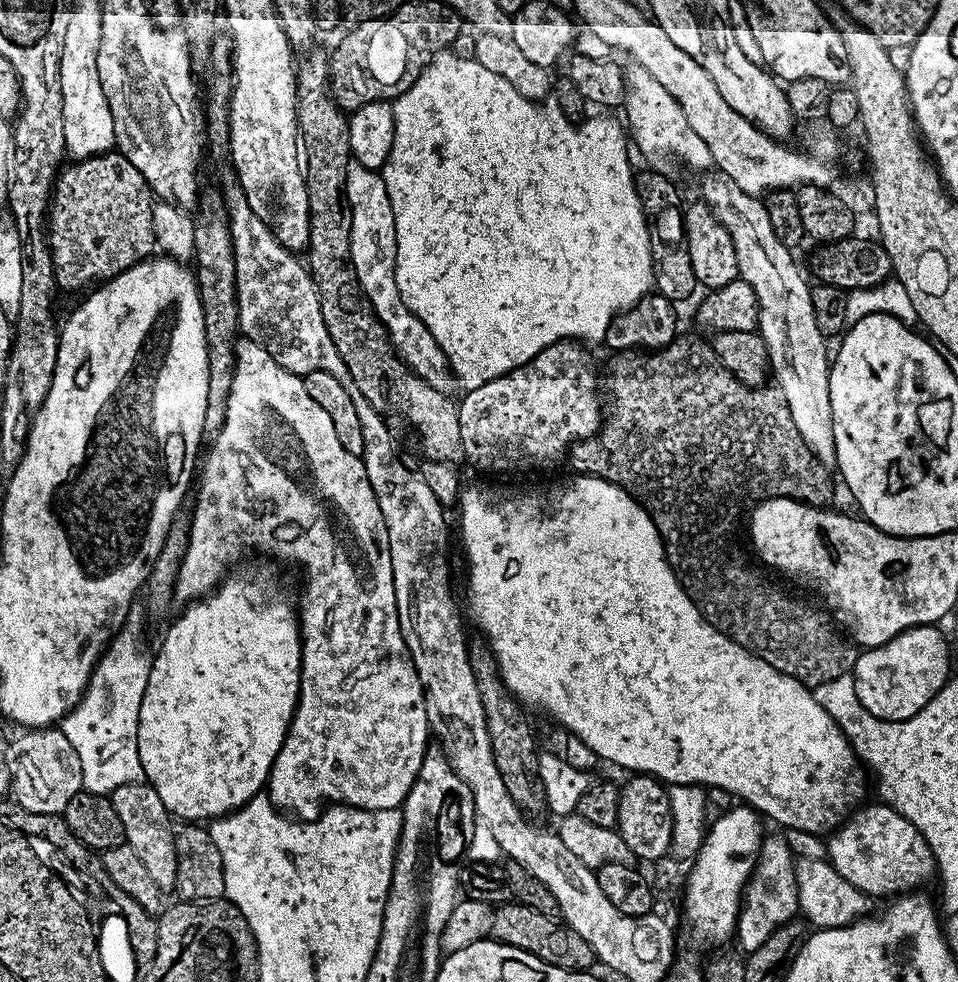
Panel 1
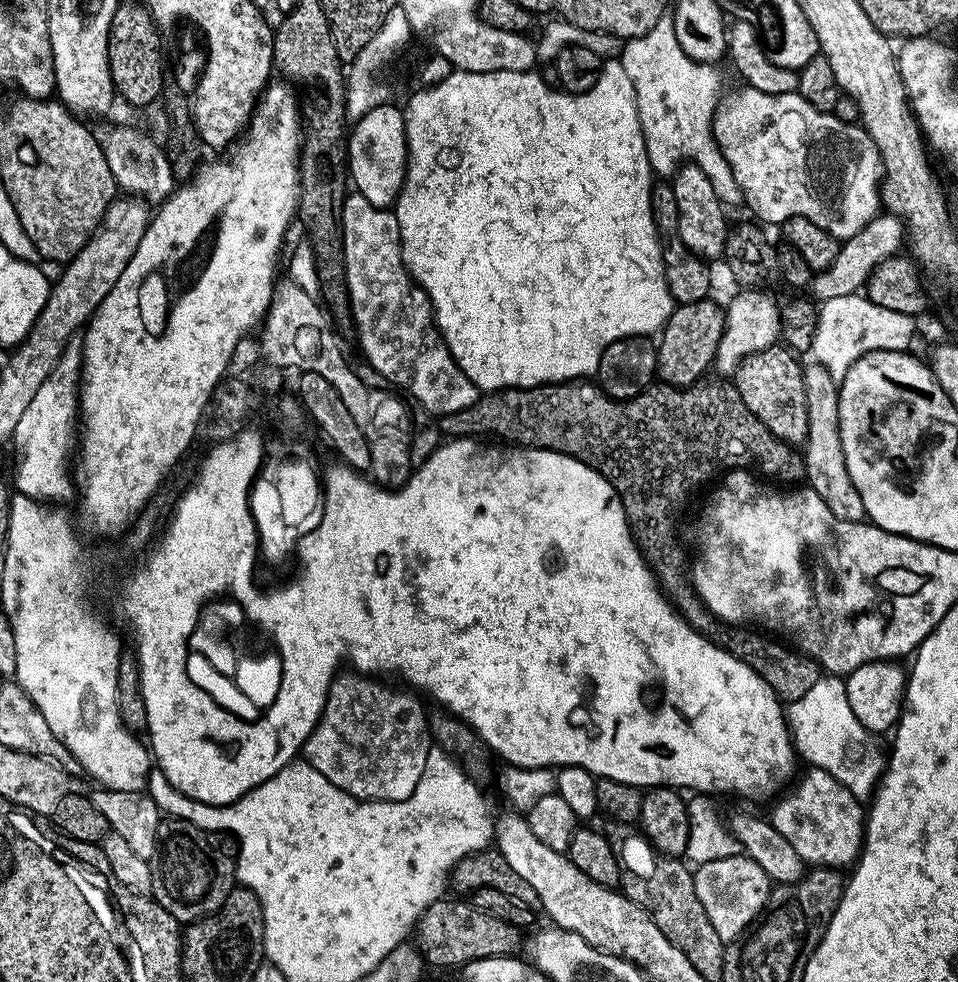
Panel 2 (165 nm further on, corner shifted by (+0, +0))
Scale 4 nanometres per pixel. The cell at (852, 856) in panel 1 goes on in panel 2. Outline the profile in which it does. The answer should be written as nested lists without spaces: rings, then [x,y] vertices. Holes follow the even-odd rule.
[[[809,767],[804,776],[799,777],[800,782],[794,790],[788,793],[782,800],[777,799],[768,819],[772,825],[790,846],[794,847],[798,856],[804,860],[805,865],[815,867],[830,867],[837,870],[851,867],[863,849],[864,825],[866,823],[866,812],[863,803],[852,795],[850,790],[844,786],[829,771],[821,768]]]

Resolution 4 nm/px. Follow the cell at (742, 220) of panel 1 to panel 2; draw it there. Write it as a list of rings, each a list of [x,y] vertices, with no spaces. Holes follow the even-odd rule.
[[[817,362],[810,363],[804,368],[804,385],[806,386],[806,414],[808,415],[808,433],[802,445],[802,455],[804,458],[804,474],[806,477],[807,487],[814,490],[814,494],[818,494],[818,498],[822,498],[822,502],[826,502],[826,506],[830,506],[830,514],[834,514],[838,518],[842,518],[846,522],[861,522],[865,519],[864,507],[862,506],[862,494],[858,494],[858,486],[854,486],[854,478],[850,478],[850,470],[846,470],[846,454],[842,454],[842,434],[840,433],[840,423],[838,422],[838,402],[840,401],[840,390],[838,384],[832,380],[830,374]]]

